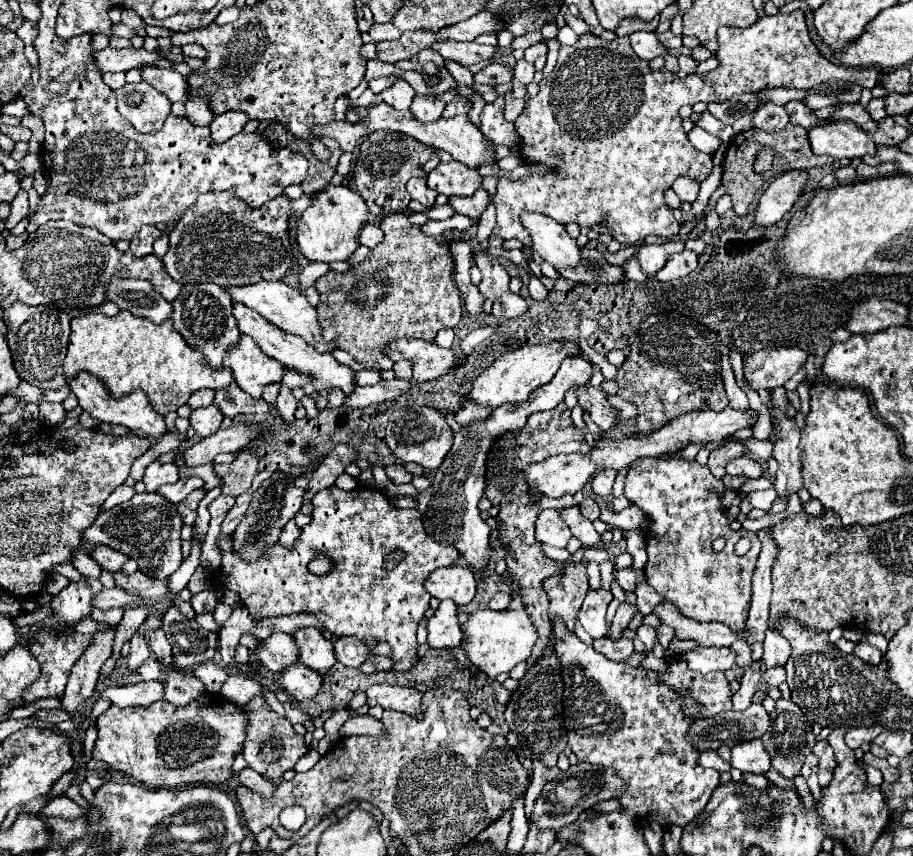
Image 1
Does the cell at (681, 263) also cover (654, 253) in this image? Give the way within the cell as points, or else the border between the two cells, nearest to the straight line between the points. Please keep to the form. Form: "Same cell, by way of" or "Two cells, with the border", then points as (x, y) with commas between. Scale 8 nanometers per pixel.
Two cells, with the border (654, 277), (667, 263), (669, 256), (681, 253), (684, 248)

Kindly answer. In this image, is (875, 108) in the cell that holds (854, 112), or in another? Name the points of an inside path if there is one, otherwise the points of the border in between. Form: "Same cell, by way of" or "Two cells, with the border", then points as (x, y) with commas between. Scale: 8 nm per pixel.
Two cells, with the border (865, 106), (868, 115), (871, 115), (871, 118), (878, 123)

